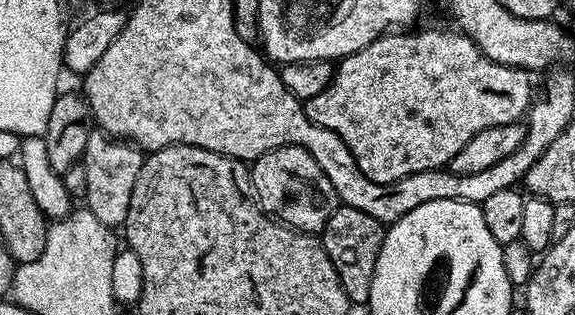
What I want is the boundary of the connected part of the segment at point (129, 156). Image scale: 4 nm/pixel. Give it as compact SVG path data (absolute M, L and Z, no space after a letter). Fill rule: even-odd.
M94 131L86 139L86 151L82 158L82 164L86 171L86 195L83 200L86 207L94 213L95 218L111 227L123 226L126 219L126 211L130 207L130 195L134 195L134 183L138 179L138 171L144 165L145 154L137 146L115 137L108 136L103 131Z

